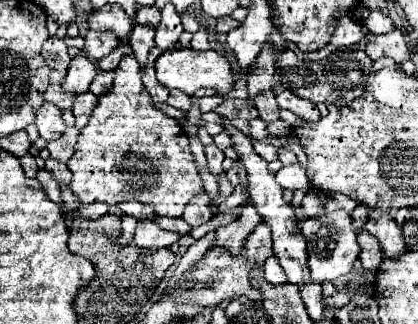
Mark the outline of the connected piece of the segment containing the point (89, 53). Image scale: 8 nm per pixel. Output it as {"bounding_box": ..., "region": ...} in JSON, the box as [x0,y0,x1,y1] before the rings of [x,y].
{"bounding_box":[86,31,120,61],"region":[[[88,31],[86,35],[86,57],[92,59],[92,61],[98,61],[102,57],[106,57],[110,51],[114,51],[120,41],[118,37],[114,37],[112,33],[106,33],[106,31]]]}

